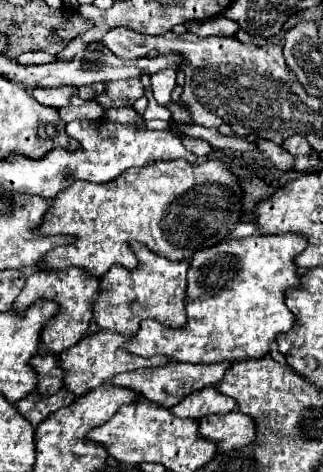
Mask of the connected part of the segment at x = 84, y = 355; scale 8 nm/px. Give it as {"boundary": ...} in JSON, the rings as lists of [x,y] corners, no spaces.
{"boundary":[[[100,330],[96,334],[90,334],[90,336],[84,336],[76,346],[64,350],[58,354],[58,364],[60,368],[64,370],[64,378],[62,378],[62,386],[76,394],[76,396],[84,396],[86,392],[98,388],[100,384],[108,382],[112,376],[120,374],[120,372],[132,372],[132,370],[138,370],[138,368],[144,368],[144,366],[164,366],[168,364],[168,360],[164,360],[162,356],[152,356],[152,358],[140,358],[140,356],[134,356],[130,352],[124,352],[122,350],[122,344],[124,344],[126,338],[122,338],[120,334],[116,332],[110,332],[110,330]]]}

